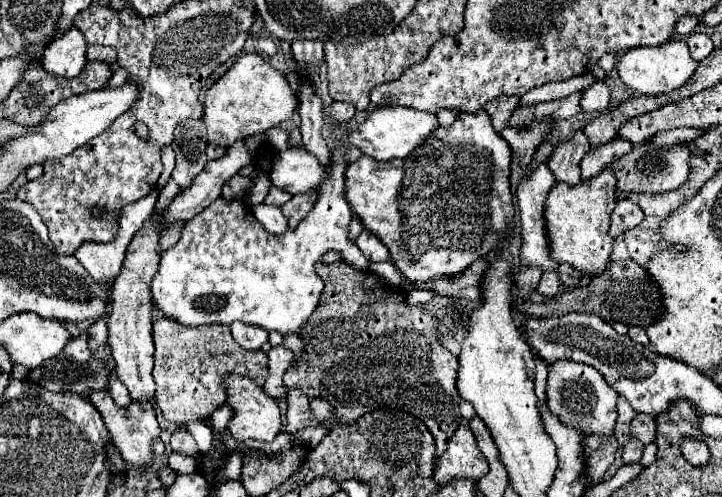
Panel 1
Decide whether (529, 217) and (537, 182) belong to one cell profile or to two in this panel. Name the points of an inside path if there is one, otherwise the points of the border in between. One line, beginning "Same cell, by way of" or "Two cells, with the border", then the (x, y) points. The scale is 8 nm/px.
Same cell, by way of (527, 208)

